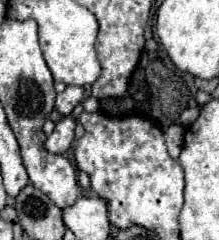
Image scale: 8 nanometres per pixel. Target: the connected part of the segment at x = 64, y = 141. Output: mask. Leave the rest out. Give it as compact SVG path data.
M79 104L73 114L65 116L63 120L59 120L55 124L55 130L51 136L47 136L45 140L45 148L51 152L51 154L65 154L67 148L73 144L75 140L75 118L83 112L83 106Z

